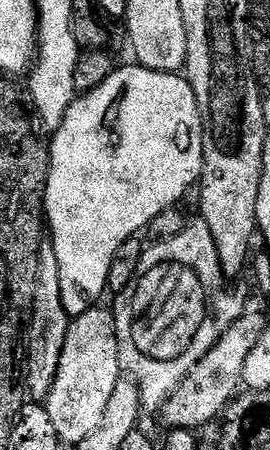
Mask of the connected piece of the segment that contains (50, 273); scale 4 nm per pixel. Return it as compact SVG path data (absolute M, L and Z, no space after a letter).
M43 245L40 252L40 280L36 288L34 318L28 331L28 353L25 360L26 389L34 400L45 400L50 395L52 384L56 384L56 374L60 368L60 356L64 352L64 340L71 324L70 311L64 308L60 296L60 268L53 245Z

